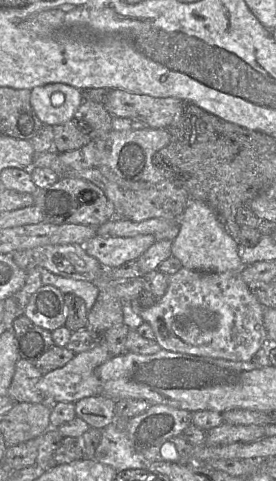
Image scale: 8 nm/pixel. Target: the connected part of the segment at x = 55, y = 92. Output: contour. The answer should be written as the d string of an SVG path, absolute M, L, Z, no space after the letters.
M50 83L33 88L30 102L43 124L59 125L75 118L82 91L64 83Z

